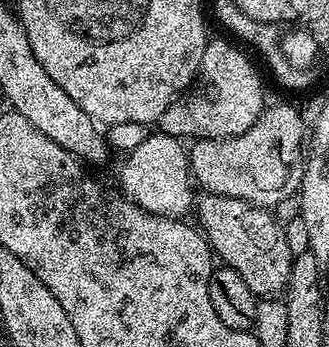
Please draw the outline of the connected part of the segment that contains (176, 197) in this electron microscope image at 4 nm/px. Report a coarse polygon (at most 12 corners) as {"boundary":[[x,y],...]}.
{"boundary":[[147,133],[117,183],[148,213],[182,220],[196,194],[188,150]]}

